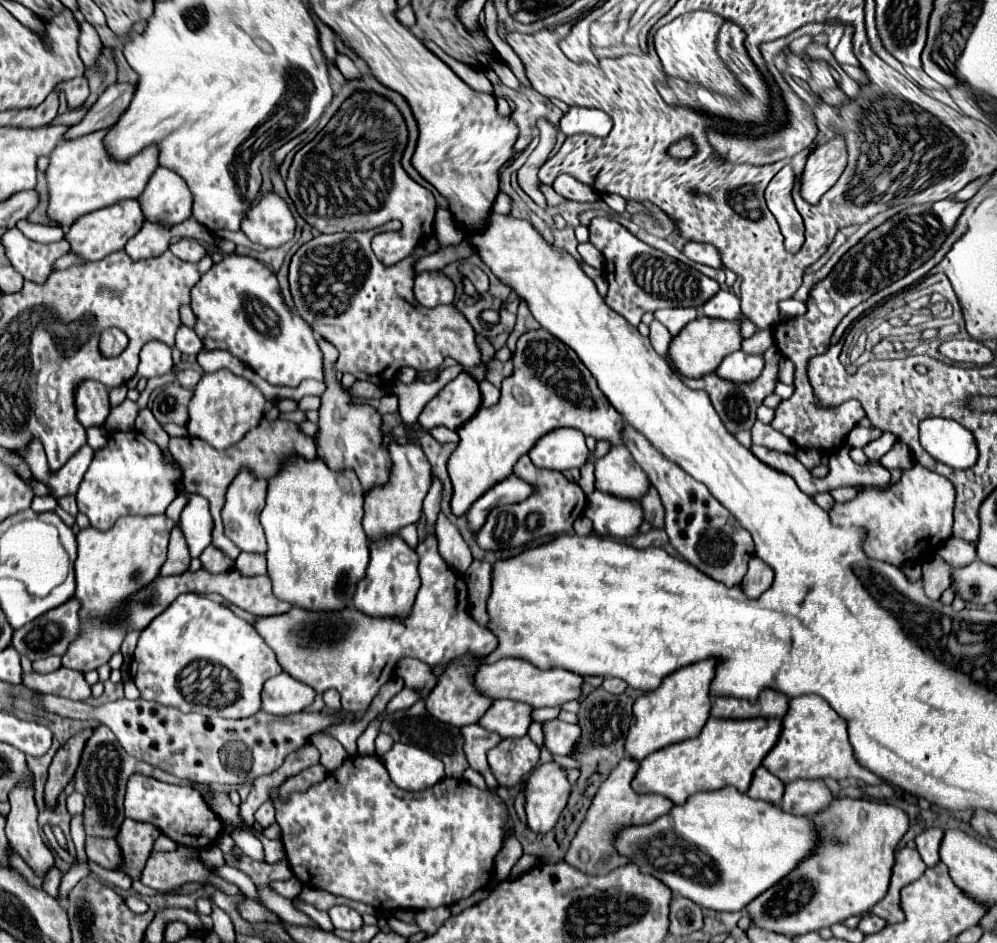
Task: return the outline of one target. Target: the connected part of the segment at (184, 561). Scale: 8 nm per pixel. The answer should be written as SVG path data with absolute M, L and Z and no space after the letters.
M175 527L171 531L169 553L167 553L167 561L161 567L161 575L177 575L187 571L187 567L189 567L189 549L183 533L179 531L179 527Z

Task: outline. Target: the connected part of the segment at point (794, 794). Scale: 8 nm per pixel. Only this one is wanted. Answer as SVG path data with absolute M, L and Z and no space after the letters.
M797 779L785 785L785 795L781 807L789 813L807 815L823 811L833 803L833 793L825 785L825 781L815 779Z

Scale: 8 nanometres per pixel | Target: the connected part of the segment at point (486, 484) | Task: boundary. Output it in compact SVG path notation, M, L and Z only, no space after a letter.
M545 329L523 333L513 353L513 365L513 375L503 379L501 401L491 409L479 409L477 415L457 431L459 445L447 461L447 471L453 479L451 511L455 517L465 515L475 499L509 477L515 461L525 455L537 439L557 427L573 427L611 445L623 443L623 417L599 391L597 381L577 353L557 337Z

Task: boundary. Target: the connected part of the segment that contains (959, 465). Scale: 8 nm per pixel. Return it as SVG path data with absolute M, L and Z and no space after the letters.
M925 419L921 423L921 445L931 457L953 469L969 469L977 463L973 433L953 419Z

